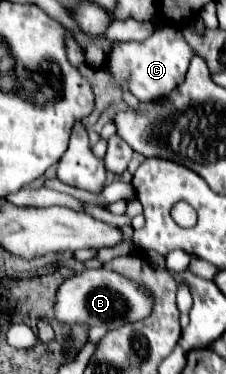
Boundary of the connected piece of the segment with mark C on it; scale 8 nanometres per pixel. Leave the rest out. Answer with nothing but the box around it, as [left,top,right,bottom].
[106,26,196,102]

